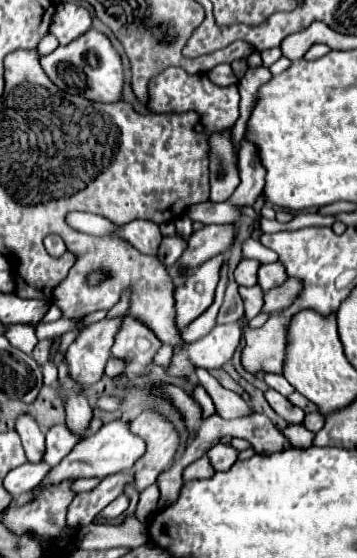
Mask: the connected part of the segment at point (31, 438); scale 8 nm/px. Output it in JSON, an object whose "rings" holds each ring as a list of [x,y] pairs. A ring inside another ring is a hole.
{"rings":[[[20,415],[16,421],[16,433],[22,439],[26,459],[30,463],[42,461],[46,445],[44,445],[44,431],[38,427],[38,423],[30,415]]]}

